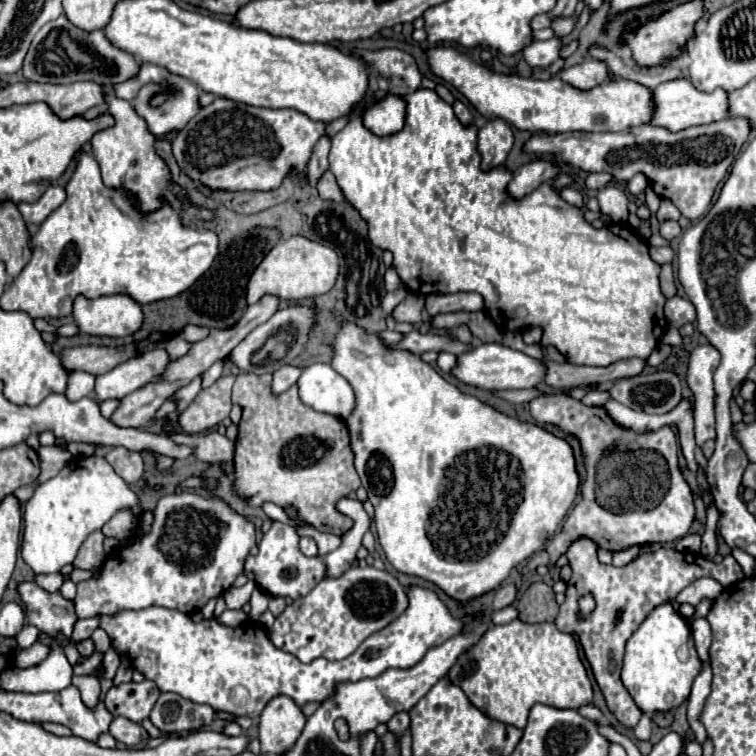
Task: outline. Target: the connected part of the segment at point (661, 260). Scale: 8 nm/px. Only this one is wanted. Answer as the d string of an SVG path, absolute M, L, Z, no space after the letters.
M650 247L650 257L658 263L658 265L664 265L664 263L672 263L674 259L674 251L672 247Z

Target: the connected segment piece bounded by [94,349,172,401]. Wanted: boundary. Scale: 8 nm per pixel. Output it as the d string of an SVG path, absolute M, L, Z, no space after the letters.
M152 349L146 351L112 371L96 377L96 389L94 397L98 401L104 399L120 399L128 393L134 393L136 389L142 389L144 385L150 385L152 381L160 381L164 377L164 369L168 367L170 355L164 349Z

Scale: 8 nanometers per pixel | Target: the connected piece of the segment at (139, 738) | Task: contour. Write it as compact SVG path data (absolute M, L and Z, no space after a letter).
M116 717L110 725L110 735L116 739L116 741L122 741L126 743L128 747L138 747L140 743L144 743L150 735L148 731L140 725L140 723L134 723L134 721L128 721L126 717Z

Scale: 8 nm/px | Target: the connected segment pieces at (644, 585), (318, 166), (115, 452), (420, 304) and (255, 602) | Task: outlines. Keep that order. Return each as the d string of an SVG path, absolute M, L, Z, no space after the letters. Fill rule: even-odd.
M578 537L574 539L568 549L566 557L572 567L572 577L568 581L566 589L566 601L560 605L560 613L556 617L556 627L564 633L576 633L582 649L586 653L586 659L592 665L594 679L598 681L604 699L608 703L608 709L616 715L616 719L626 725L634 727L642 715L642 711L632 701L630 693L620 681L620 669L622 669L622 657L624 657L624 645L628 637L640 627L644 617L658 605L674 599L678 591L682 591L686 585L696 581L698 577L714 577L724 587L740 581L742 569L734 561L732 555L724 557L722 563L706 561L698 553L680 553L676 549L660 547L658 551L646 551L640 553L636 559L632 559L624 567L614 567L612 564L604 564L598 561L598 545L592 539ZM584 595L592 595L596 601L596 609L588 613L586 617L580 615L578 599Z
M322 137L316 143L316 147L312 151L312 157L310 157L310 163L308 163L308 175L310 175L310 185L312 187L316 185L316 181L320 179L320 175L328 167L328 151L330 151L330 139Z
M114 447L106 453L106 461L114 467L114 471L128 483L134 485L142 479L144 475L144 463L140 453L128 451L124 447Z
M406 295L404 301L396 305L392 311L392 319L396 323L406 321L406 323L422 323L424 321L424 295Z
M256 585L254 593L252 593L252 599L250 599L250 605L252 605L252 611L250 611L248 617L254 619L254 621L258 621L260 615L268 609L268 593L262 591L262 589Z

